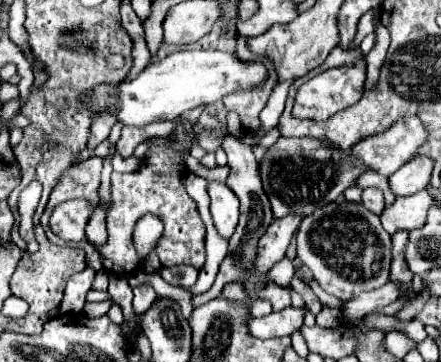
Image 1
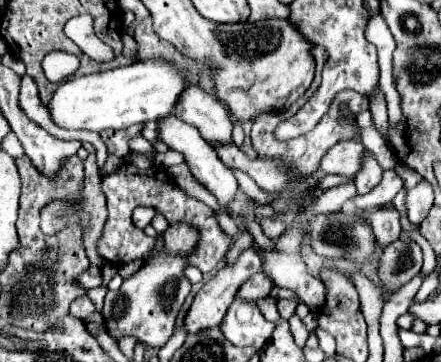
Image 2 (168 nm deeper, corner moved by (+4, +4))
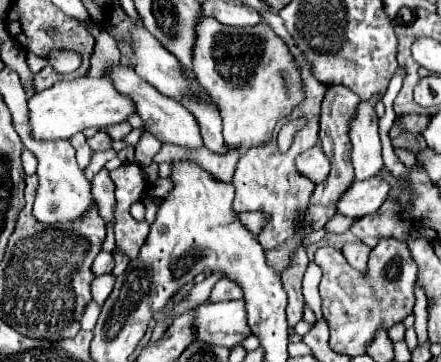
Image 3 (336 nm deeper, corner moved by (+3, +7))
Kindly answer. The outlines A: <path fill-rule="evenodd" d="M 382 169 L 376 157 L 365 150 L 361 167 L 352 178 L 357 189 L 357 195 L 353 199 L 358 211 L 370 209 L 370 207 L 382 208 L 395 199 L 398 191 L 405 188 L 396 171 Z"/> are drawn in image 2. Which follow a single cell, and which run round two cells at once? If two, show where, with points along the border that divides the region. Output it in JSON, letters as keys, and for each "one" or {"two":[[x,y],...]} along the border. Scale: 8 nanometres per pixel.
{"A":{"two":[[383,171],[379,181],[370,190],[364,194],[357,194]]}}

